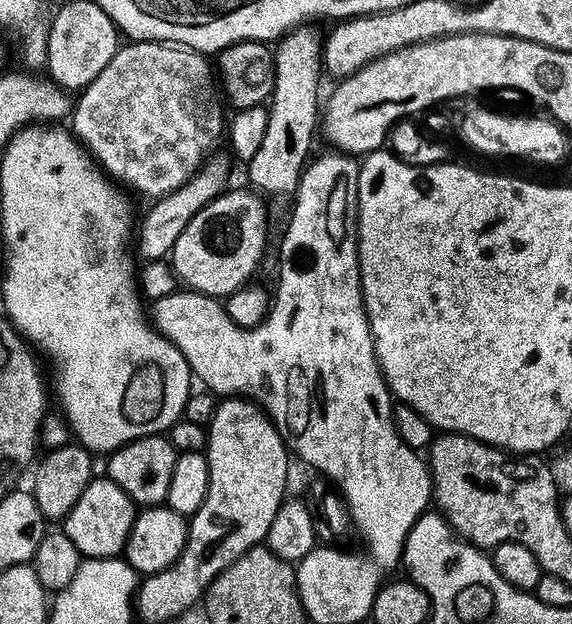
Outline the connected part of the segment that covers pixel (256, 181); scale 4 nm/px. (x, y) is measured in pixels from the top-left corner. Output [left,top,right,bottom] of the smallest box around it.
[246,26,324,196]

